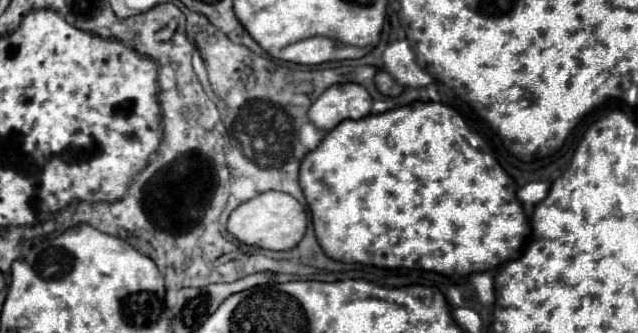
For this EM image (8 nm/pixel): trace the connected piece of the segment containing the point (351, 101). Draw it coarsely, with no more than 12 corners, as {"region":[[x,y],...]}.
{"region":[[358,83],[326,89],[308,119],[330,131],[370,115],[372,97]]}

